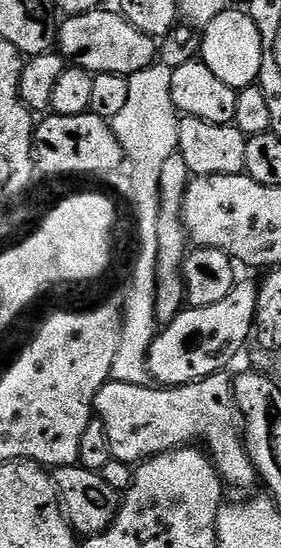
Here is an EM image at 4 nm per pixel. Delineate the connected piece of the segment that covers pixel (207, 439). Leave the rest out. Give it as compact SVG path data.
M226 372L214 373L203 381L155 389L151 389L150 384L105 382L95 396L94 412L98 420L105 423L112 458L134 466L170 449L202 443L209 450L220 477L230 488L231 485L235 489L253 488L255 481L257 485L257 474L253 459L247 453L243 412L235 398L232 378L227 376Z

